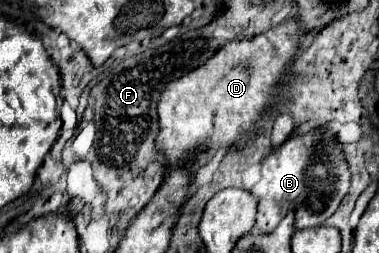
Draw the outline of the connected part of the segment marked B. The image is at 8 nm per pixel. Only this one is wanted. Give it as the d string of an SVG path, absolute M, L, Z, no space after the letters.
M324 130L294 134L262 160L262 178L252 188L252 196L258 200L256 228L262 234L270 234L288 212L294 212L296 228L320 226L346 196L348 182L348 164L344 152L336 148L336 140L326 140Z

